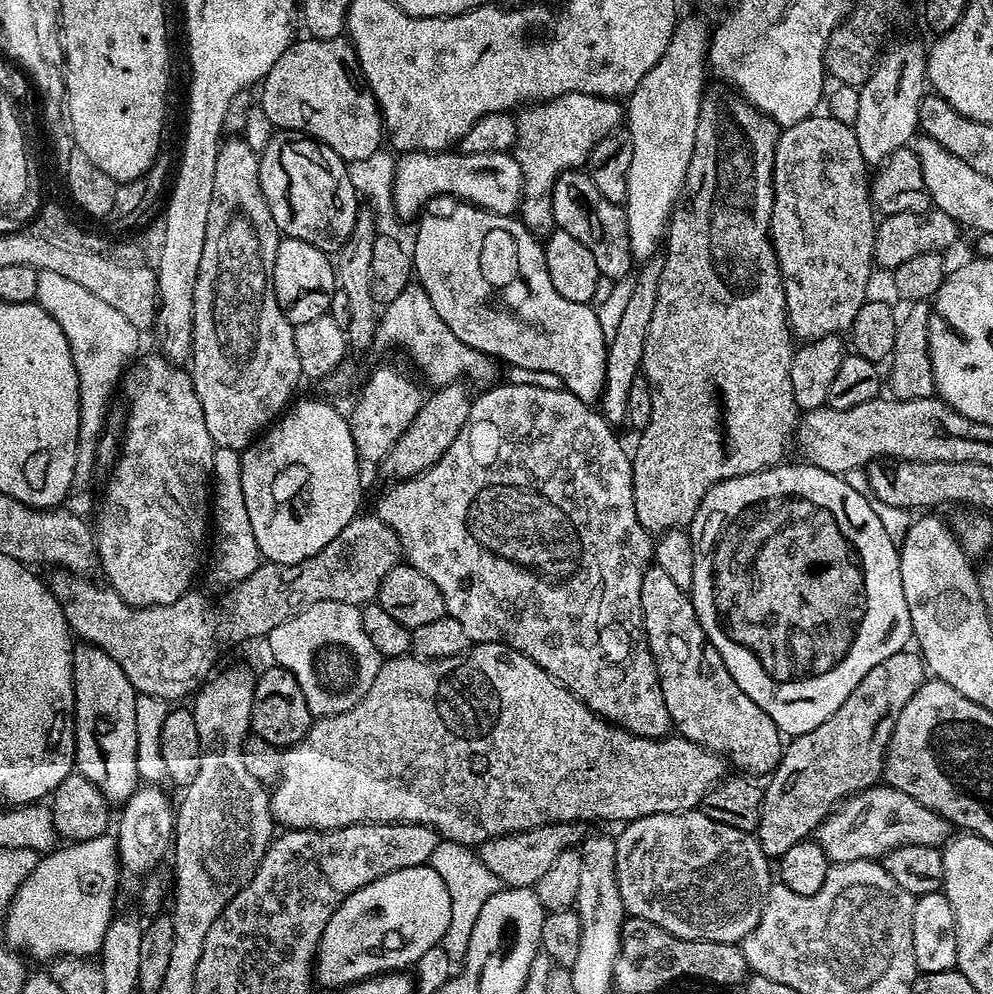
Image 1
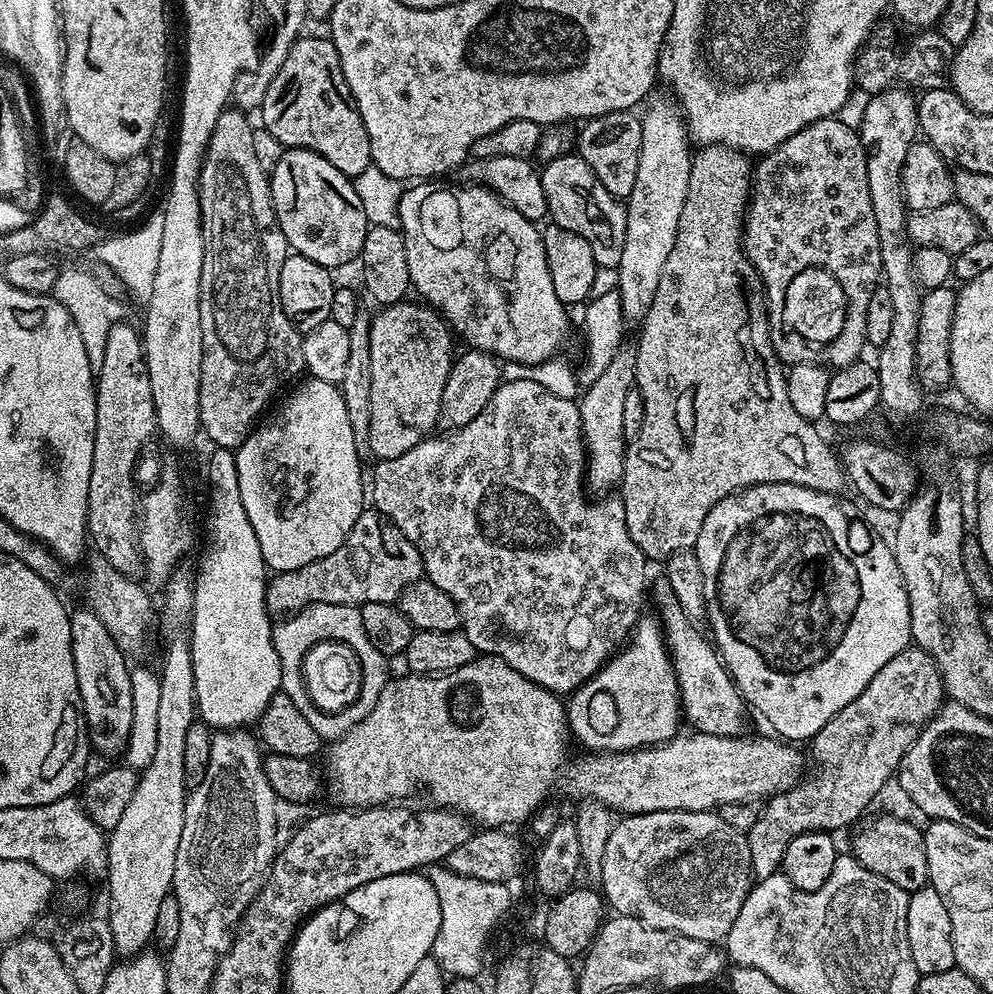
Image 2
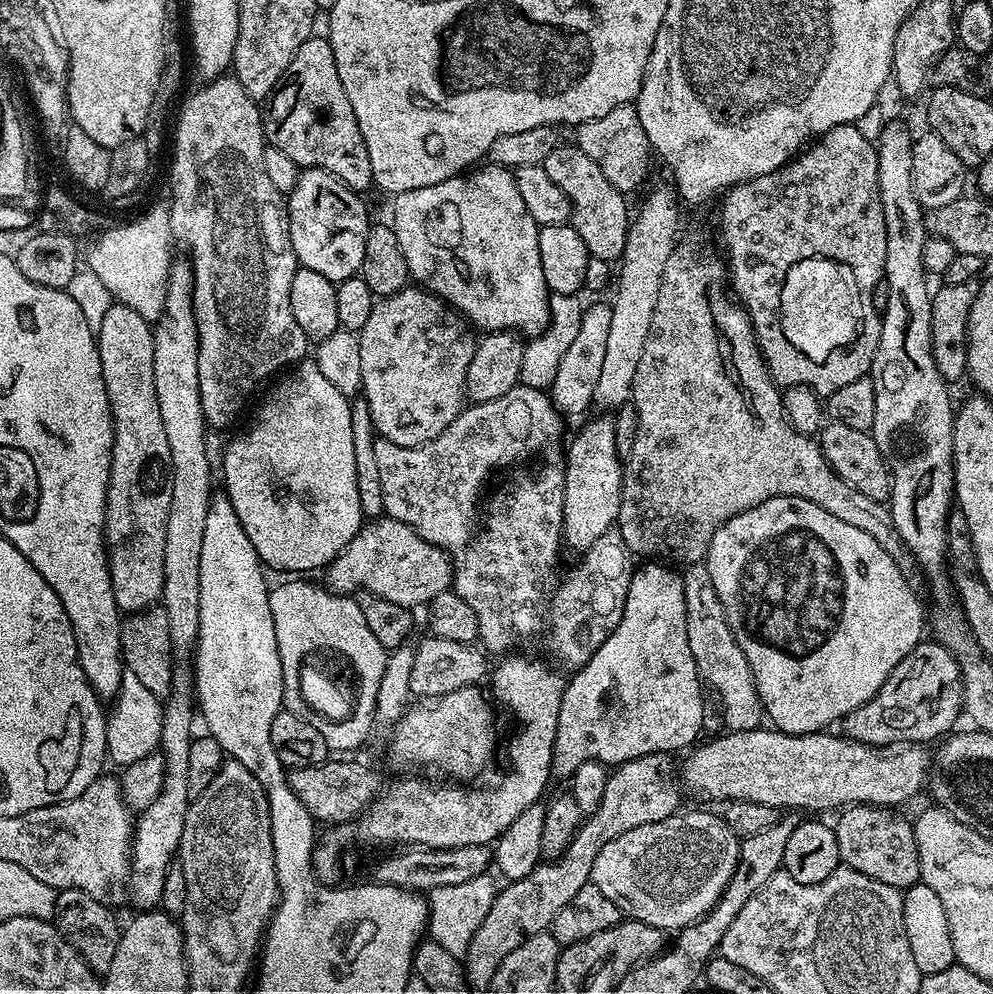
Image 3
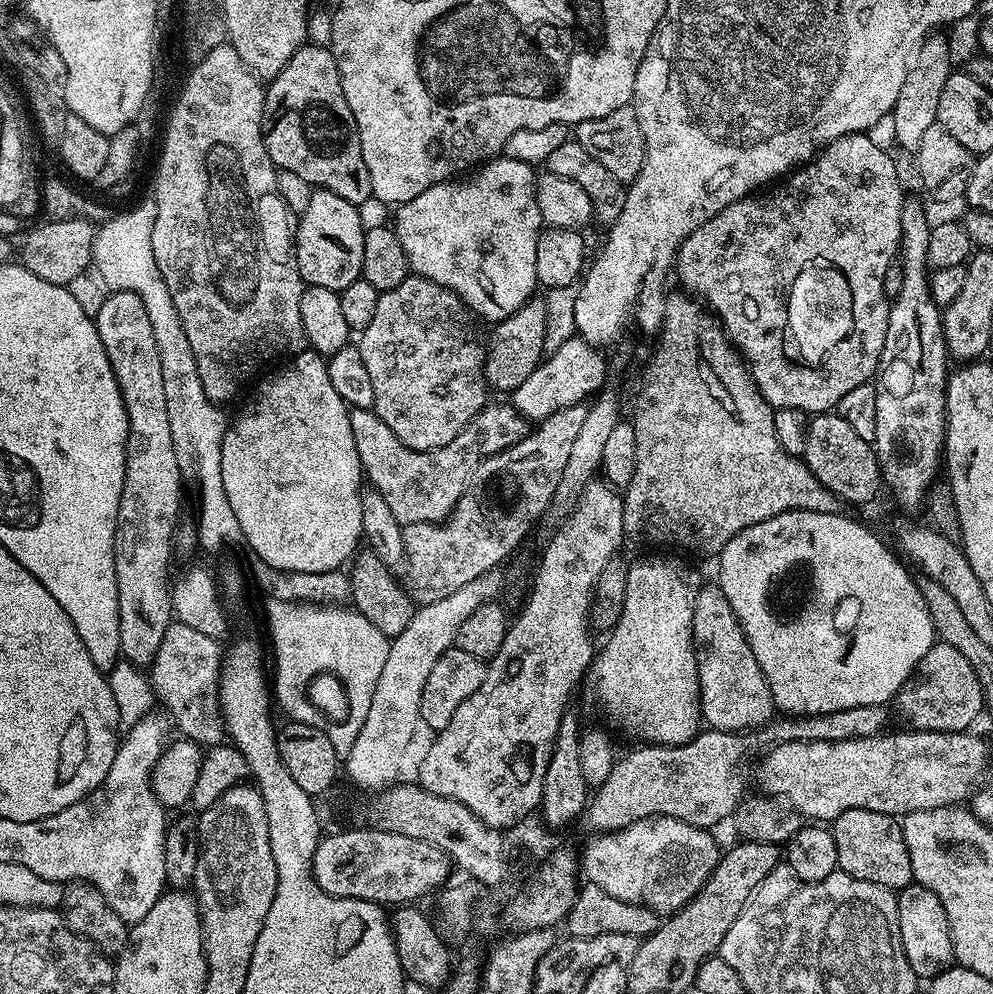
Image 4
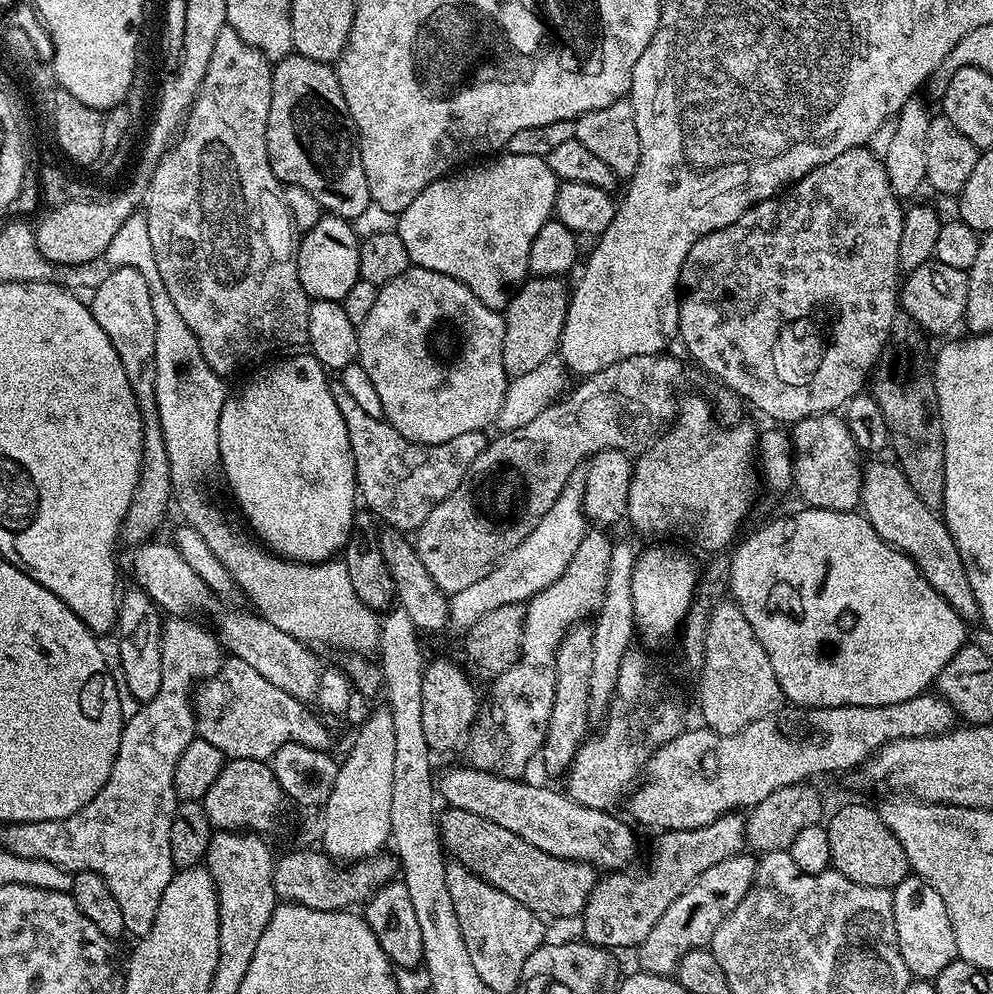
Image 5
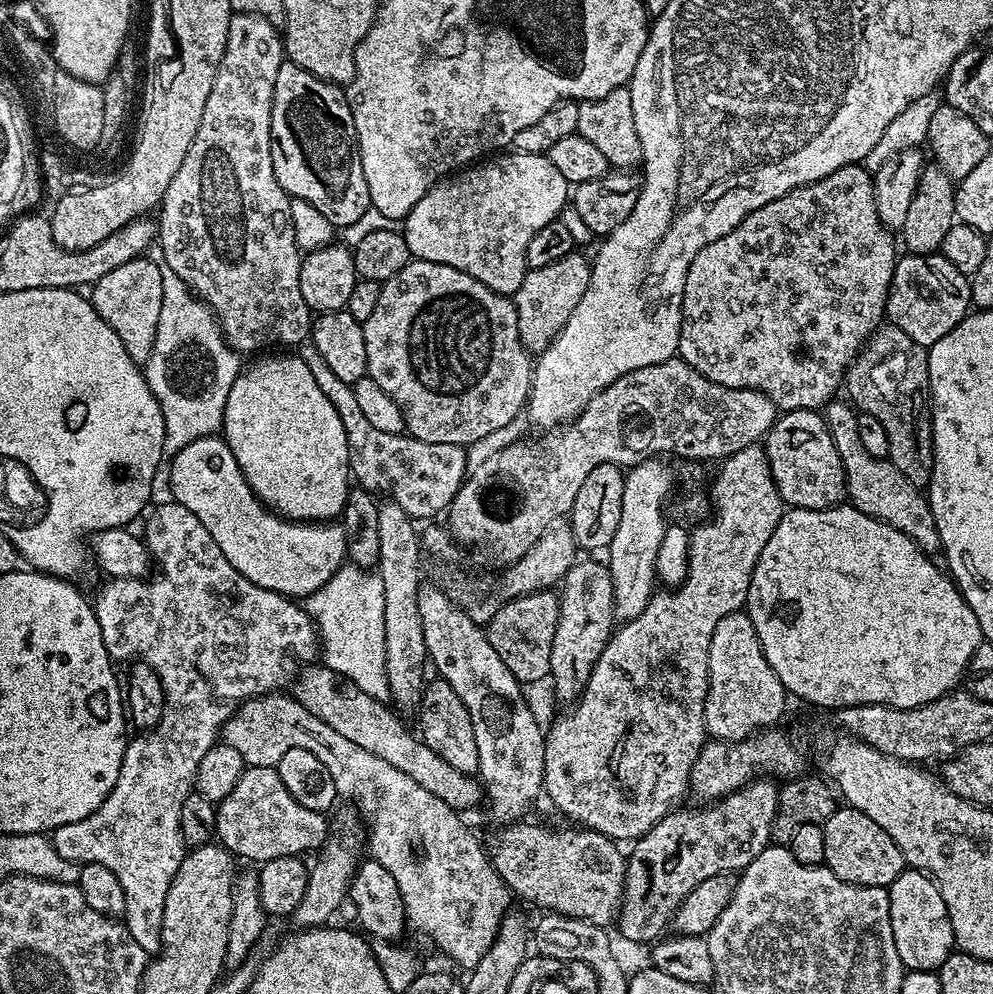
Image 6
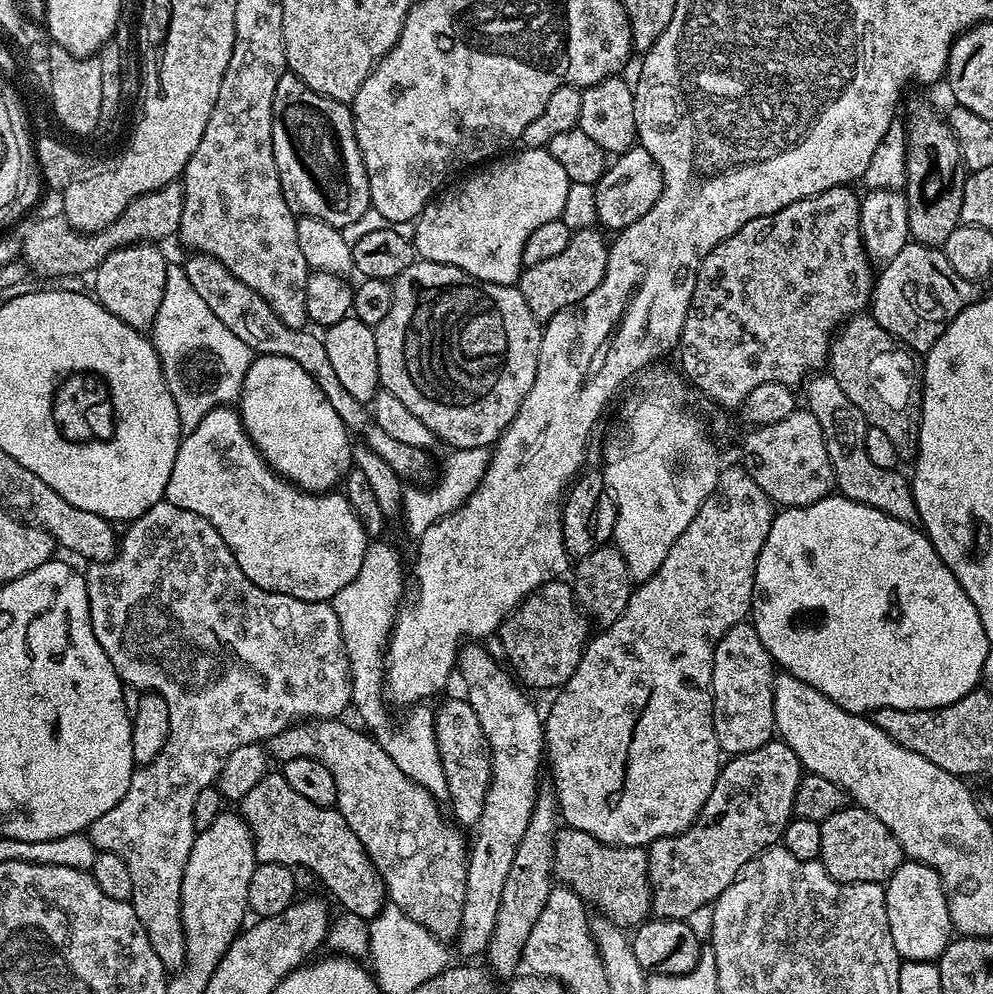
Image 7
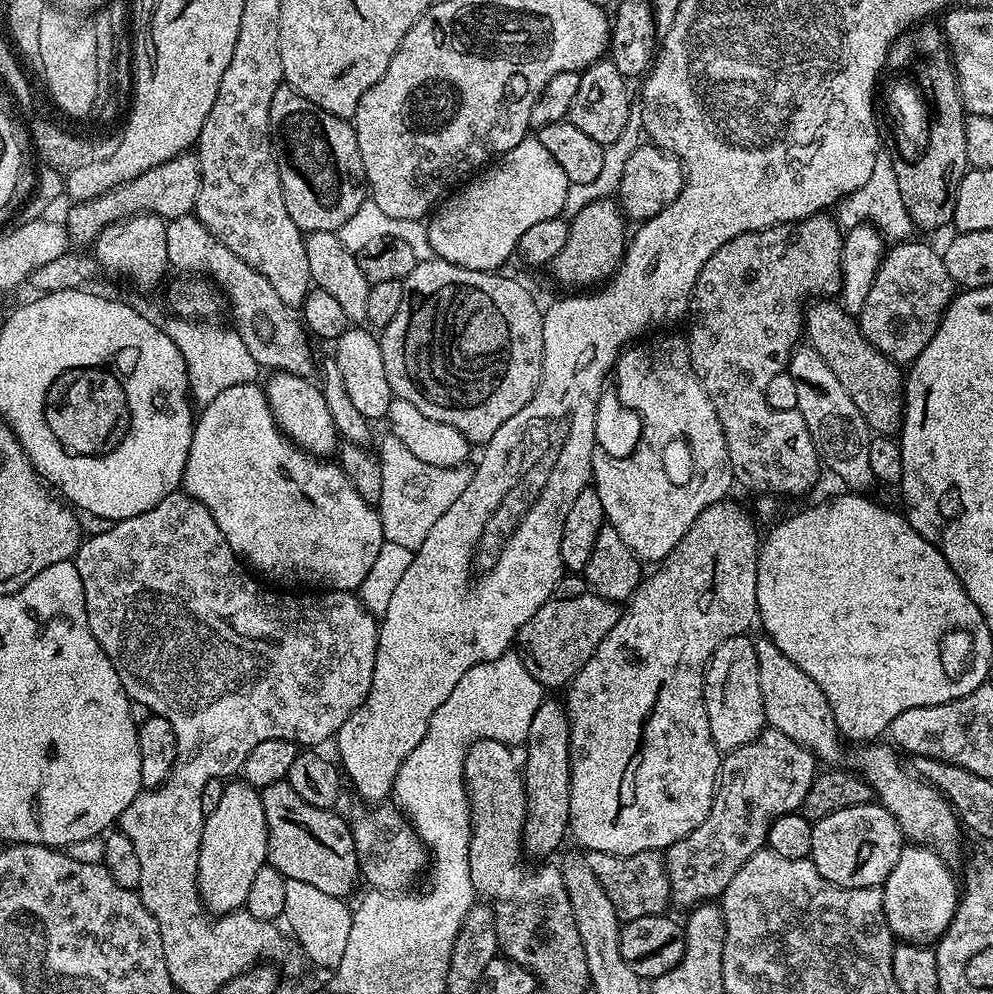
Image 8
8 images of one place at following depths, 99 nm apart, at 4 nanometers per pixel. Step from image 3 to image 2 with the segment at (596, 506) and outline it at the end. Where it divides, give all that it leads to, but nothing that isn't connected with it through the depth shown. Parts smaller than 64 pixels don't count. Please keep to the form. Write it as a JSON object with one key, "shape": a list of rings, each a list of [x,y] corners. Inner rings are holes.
{"shape":[[[623,346],[617,350],[617,354],[611,359],[610,366],[606,367],[593,384],[583,389],[579,397],[580,417],[582,418],[582,434],[584,435],[584,450],[586,453],[586,484],[596,494],[608,494],[619,485],[624,473],[624,453],[626,441],[622,434],[624,425],[624,403],[630,390],[636,387],[636,354],[631,347]]]}

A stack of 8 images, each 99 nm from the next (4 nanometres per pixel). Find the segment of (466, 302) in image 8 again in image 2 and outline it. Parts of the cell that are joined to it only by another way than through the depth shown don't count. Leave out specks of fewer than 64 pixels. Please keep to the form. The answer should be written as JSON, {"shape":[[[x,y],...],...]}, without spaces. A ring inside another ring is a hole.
{"shape":[[[408,303],[381,307],[380,313],[371,317],[370,450],[376,460],[406,454],[437,427],[446,378],[452,369],[454,333],[447,320],[431,306]]]}

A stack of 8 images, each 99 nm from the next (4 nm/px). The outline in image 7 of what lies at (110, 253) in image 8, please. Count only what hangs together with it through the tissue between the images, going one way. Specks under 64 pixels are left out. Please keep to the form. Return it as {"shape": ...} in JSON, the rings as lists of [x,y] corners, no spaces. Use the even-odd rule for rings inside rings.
{"shape":[[[141,242],[127,248],[114,250],[96,268],[95,299],[114,318],[118,318],[126,326],[141,330],[151,329],[154,318],[158,314],[158,306],[162,306],[162,294],[166,286],[166,270],[169,261],[159,252],[152,242]]]}

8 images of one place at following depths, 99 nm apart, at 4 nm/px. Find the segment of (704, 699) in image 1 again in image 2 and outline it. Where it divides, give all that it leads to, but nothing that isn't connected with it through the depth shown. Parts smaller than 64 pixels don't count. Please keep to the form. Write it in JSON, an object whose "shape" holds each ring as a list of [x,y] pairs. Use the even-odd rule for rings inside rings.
{"shape":[[[666,578],[653,579],[650,584],[650,600],[660,607],[658,619],[664,630],[664,640],[668,643],[668,652],[672,656],[672,665],[678,678],[680,687],[680,706],[682,716],[688,720],[693,729],[697,732],[714,734],[715,736],[742,736],[745,735],[750,717],[750,709],[744,702],[744,696],[738,690],[738,686],[732,681],[732,675],[728,673],[728,668],[715,645],[706,636],[699,632],[697,625],[682,610],[678,604],[678,598],[674,598],[674,590],[670,587],[670,582]]]}

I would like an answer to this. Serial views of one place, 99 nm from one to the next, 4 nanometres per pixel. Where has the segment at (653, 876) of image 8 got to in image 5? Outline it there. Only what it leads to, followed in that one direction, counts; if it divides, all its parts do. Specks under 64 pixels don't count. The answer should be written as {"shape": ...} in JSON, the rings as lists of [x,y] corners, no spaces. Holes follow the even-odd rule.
{"shape":[[[445,807],[438,816],[440,839],[447,851],[452,852],[457,861],[466,865],[480,879],[494,886],[502,894],[510,894],[522,906],[541,917],[576,916],[583,913],[586,902],[594,890],[598,879],[595,867],[581,860],[554,858],[538,846],[530,846],[518,834],[510,834],[506,826],[478,818],[470,810]]]}

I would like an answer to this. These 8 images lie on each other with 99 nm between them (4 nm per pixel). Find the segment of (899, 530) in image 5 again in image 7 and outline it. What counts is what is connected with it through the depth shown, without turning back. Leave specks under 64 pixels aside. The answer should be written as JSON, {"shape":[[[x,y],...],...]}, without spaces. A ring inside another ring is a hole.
{"shape":[[[812,374],[807,377],[808,389],[805,390],[804,396],[802,392],[802,400],[803,403],[804,400],[808,403],[805,404],[806,411],[814,414],[814,418],[818,420],[818,426],[822,426],[822,438],[826,442],[826,454],[830,458],[835,491],[854,502],[862,502],[866,506],[874,506],[891,516],[897,516],[899,520],[911,521],[916,515],[916,507],[914,506],[909,477],[903,476],[900,470],[874,466],[874,462],[870,462],[864,445],[866,430],[870,427],[868,421],[860,413],[858,406],[854,406],[854,402],[850,402],[850,398],[846,398],[846,394],[842,394],[842,386],[838,386],[838,382],[831,374],[820,375],[822,374]]]}

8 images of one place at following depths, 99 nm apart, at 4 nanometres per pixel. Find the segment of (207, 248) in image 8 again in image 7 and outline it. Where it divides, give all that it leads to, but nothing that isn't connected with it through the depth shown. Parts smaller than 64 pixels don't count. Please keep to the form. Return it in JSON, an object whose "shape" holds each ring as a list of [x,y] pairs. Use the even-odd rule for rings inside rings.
{"shape":[[[203,254],[189,256],[192,257],[182,264],[186,278],[190,278],[190,286],[194,286],[195,292],[206,301],[206,306],[210,306],[210,310],[221,320],[222,326],[228,327],[237,338],[242,338],[242,342],[246,342],[246,346],[250,346],[253,353],[261,356],[294,358],[294,362],[298,362],[298,366],[302,366],[302,370],[306,370],[306,374],[310,374],[310,378],[318,382],[322,394],[326,394],[330,406],[334,406],[338,418],[342,418],[349,433],[356,435],[357,432],[360,435],[357,437],[363,444],[374,450],[374,454],[378,454],[382,462],[389,464],[397,476],[401,478],[420,476],[427,470],[429,453],[425,449],[406,446],[403,442],[390,438],[390,434],[386,434],[386,430],[382,430],[382,426],[378,426],[372,420],[372,413],[366,405],[358,402],[358,398],[352,397],[342,387],[342,381],[337,377],[330,357],[326,354],[323,339],[319,335],[315,336],[314,333],[308,332],[307,327],[286,326],[286,322],[282,322],[274,314],[270,305],[254,289],[246,286],[246,282],[234,278],[234,274],[230,274],[230,270],[226,270],[226,266],[222,266],[222,262],[218,262],[214,257]]]}

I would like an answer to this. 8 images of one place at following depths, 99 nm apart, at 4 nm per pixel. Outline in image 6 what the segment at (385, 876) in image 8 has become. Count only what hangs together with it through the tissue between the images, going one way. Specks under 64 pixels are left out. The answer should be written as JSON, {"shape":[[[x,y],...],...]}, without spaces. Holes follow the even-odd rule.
{"shape":[[[261,694],[244,701],[224,723],[223,743],[234,746],[250,768],[275,768],[278,762],[282,762],[282,754],[295,748],[318,754],[326,770],[330,770],[330,778],[334,778],[337,797],[360,800],[364,807],[364,820],[368,823],[369,832],[366,844],[369,849],[372,847],[371,859],[394,874],[394,882],[398,882],[398,890],[402,894],[407,923],[411,927],[413,924],[422,935],[429,936],[458,967],[471,970],[478,966],[478,962],[482,962],[482,954],[490,950],[504,917],[509,915],[508,903],[513,903],[514,897],[496,872],[489,853],[484,853],[479,838],[460,817],[463,815],[457,809],[446,806],[442,798],[434,798],[434,794],[424,790],[414,778],[410,778],[410,774],[390,766],[390,762],[378,758],[370,750],[354,746],[350,738],[338,734],[338,730],[328,726],[322,718],[310,714],[310,710],[291,695],[280,695],[284,694]]]}

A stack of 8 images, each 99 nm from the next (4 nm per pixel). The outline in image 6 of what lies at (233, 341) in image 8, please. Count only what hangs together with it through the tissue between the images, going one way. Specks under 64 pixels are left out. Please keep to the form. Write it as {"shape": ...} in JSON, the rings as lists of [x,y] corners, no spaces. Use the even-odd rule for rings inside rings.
{"shape":[[[153,242],[148,245],[146,259],[160,265],[160,273],[162,274],[162,310],[158,314],[158,334],[154,334],[154,346],[150,350],[150,358],[147,364],[143,365],[144,377],[148,380],[148,385],[154,394],[154,398],[158,398],[158,406],[162,406],[162,422],[166,426],[165,453],[174,454],[178,450],[182,450],[184,446],[190,446],[190,442],[194,442],[198,438],[210,436],[221,431],[224,423],[224,411],[226,410],[226,398],[230,398],[230,386],[234,386],[234,378],[238,378],[238,374],[242,371],[241,357],[225,340],[224,331],[220,329],[220,323],[216,321],[216,316],[211,308],[191,288],[186,286],[186,282],[182,282],[182,278],[178,278],[178,274],[174,274],[174,270],[170,270],[168,264],[164,263],[164,251],[159,242]]]}

